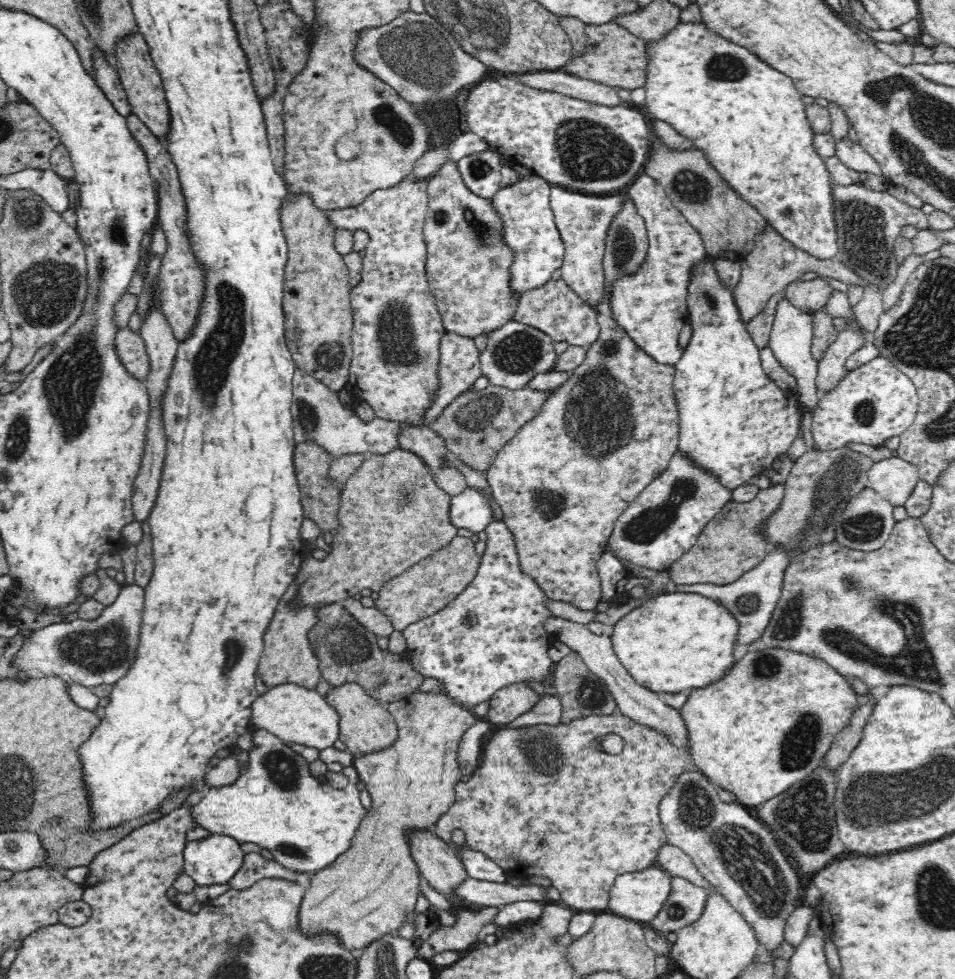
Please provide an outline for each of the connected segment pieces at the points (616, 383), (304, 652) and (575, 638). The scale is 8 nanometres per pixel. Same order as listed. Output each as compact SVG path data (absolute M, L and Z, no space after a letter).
M630 193L621 196L621 205L611 221L603 256L606 296L595 308L600 324L598 340L587 350L584 362L573 370L568 382L550 392L538 416L517 431L484 472L495 500L502 507L503 521L513 534L521 571L534 579L546 598L568 602L578 610L595 610L598 606L601 580L597 567L609 544L613 524L634 498L666 470L670 458L677 454L679 442L673 391L675 367L654 362L609 316L611 282L622 273L637 271L648 248L645 220Z
M294 582L278 604L268 630L264 634L263 656L257 666L257 674L259 674L261 682L268 688L294 683L309 687L310 690L316 690L320 684L321 670L319 669L319 660L311 650L307 638L310 627L317 619L316 606L306 606L302 610L293 610L291 600L296 591L297 584Z
M550 615L545 618L544 627L551 636L569 646L572 651L577 652L586 663L586 666L606 683L610 694L616 700L618 712L642 726L657 730L680 750L687 748L687 732L680 711L666 705L660 698L659 693L638 684L618 660L618 655L616 655L612 646L613 626L606 628L604 633L594 633L594 631L588 629L587 624L580 624L566 618Z

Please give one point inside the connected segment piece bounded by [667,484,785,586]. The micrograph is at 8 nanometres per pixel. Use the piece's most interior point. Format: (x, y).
(733, 542)

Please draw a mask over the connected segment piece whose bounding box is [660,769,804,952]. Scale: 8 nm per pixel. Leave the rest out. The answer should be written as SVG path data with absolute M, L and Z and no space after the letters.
M689 769L680 774L680 778L674 782L674 788L662 798L660 819L669 844L677 846L692 857L702 876L753 927L761 949L767 952L776 949L784 941L786 918L802 904L804 887L800 885L797 871L790 867L782 851L776 846L772 834L762 828L764 824L758 818L752 818L742 806L738 802L728 805L720 800L716 788L702 773Z

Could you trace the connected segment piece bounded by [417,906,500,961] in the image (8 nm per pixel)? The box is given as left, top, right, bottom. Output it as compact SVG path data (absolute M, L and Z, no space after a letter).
M458 906L453 913L458 918L458 923L452 928L443 926L439 932L433 933L433 936L417 950L418 958L430 961L436 954L442 954L442 952L465 953L470 950L470 945L477 942L481 928L491 923L499 910L500 908L496 906L482 907L482 910L476 914L462 911Z

